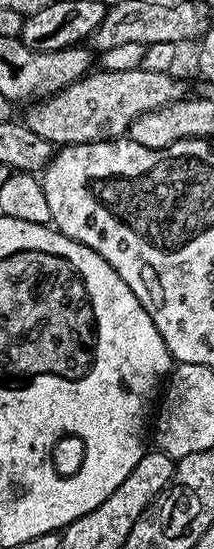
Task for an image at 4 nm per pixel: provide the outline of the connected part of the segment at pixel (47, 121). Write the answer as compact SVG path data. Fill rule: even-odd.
M142 68L90 71L67 88L44 99L34 100L26 108L30 109L23 116L23 124L57 147L121 139L128 134L131 123L139 115L186 96L184 83L173 76L172 72L160 73Z

